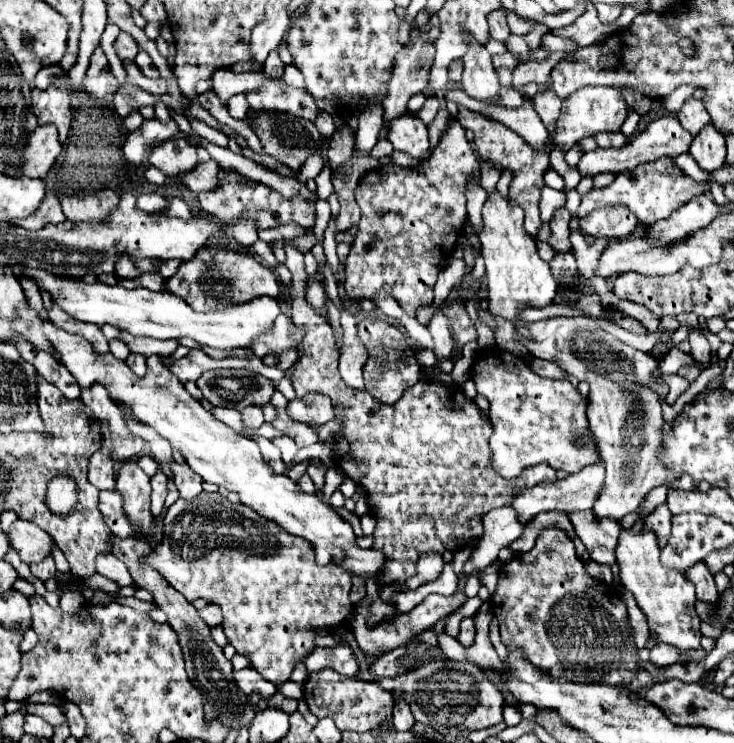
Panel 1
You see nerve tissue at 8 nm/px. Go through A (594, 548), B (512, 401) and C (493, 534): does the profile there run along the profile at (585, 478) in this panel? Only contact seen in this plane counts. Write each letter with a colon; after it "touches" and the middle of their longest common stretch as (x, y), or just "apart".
A: touches (579, 510)
B: touches (584, 466)
C: touches (517, 514)

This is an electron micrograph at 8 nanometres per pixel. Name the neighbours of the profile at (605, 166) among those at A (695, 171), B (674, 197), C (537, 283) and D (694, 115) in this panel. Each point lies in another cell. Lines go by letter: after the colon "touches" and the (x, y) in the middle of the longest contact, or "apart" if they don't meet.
A: touches (680, 155)
B: touches (645, 162)
C: apart
D: touches (683, 126)

